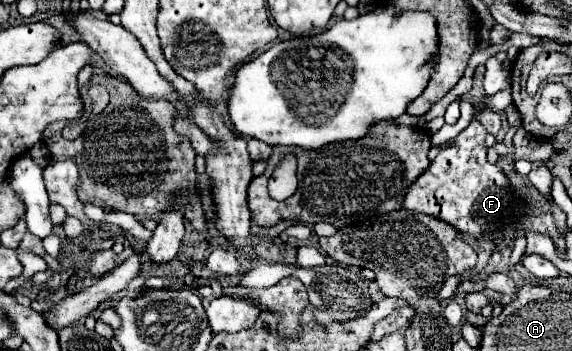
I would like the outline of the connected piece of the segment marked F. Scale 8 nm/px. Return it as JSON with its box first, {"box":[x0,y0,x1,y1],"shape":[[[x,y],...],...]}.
{"box":[404,116,526,236],"shape":[[[474,116],[464,132],[460,132],[452,146],[440,150],[436,160],[428,170],[408,188],[404,198],[404,208],[412,212],[422,212],[442,222],[450,224],[462,236],[498,236],[498,230],[516,230],[516,222],[524,220],[526,200],[512,194],[508,176],[494,164],[486,160],[486,150],[482,150],[486,130]]]}

